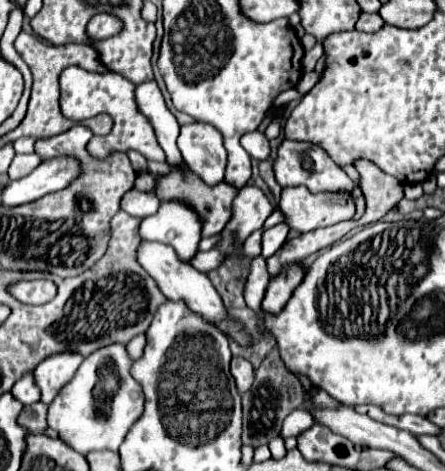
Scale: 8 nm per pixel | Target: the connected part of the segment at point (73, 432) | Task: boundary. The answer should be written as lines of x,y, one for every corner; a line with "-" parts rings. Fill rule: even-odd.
106,346
102,350
96,350
90,358
80,364
76,376
62,388
62,394
58,394
58,398
54,398
48,408
48,426
58,432
58,438
62,438
62,442
66,442
80,454
88,454
92,450
118,450
130,426
140,418
144,410
144,394
138,388
138,382
134,382
134,378
130,376
130,366
132,360
128,358
124,346
-
102,366
114,368
120,378
120,386
114,398
106,402
106,416
98,412
98,404
92,394
98,382
98,370

